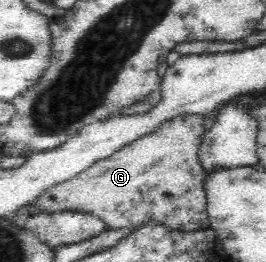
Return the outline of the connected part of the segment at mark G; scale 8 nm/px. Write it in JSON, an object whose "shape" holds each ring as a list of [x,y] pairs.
{"shape":[[[183,115],[164,120],[154,131],[133,139],[108,157],[97,159],[77,176],[47,188],[44,194],[30,203],[31,209],[37,215],[66,211],[93,214],[106,225],[103,232],[111,228],[131,233],[152,223],[159,223],[170,232],[207,230],[210,228],[208,198],[204,186],[207,177],[197,158],[198,146],[207,126],[207,116],[201,115]]]}

